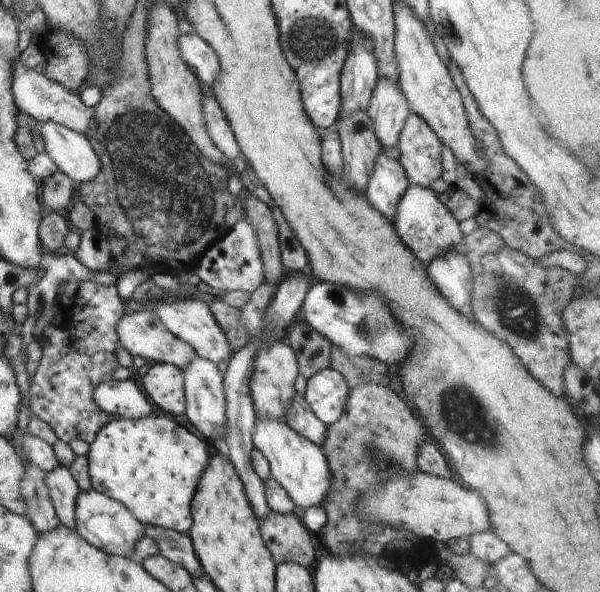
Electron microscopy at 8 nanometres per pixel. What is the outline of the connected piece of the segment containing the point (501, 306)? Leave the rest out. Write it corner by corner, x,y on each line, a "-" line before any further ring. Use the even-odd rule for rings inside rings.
478,227
468,236
463,236
465,258
473,274
471,292
471,316
473,320
493,336
502,340
514,352
528,373
541,383
553,396
563,397
563,371
571,363
566,328
561,314
569,304
572,286
581,284
579,276
570,274
559,267
542,267
536,260
530,259
522,252
510,249
494,232

